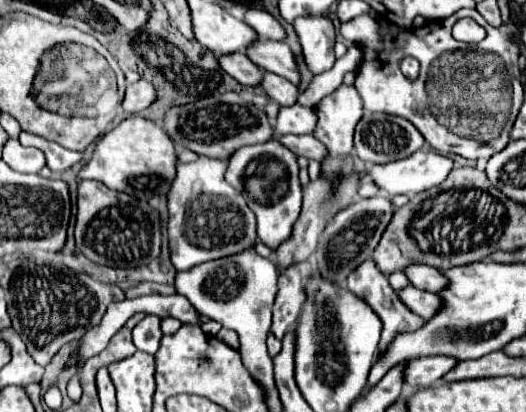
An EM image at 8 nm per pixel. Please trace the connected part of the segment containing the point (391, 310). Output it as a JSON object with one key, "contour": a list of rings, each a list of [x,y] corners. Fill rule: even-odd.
{"contour":[[[365,260],[357,270],[353,270],[353,274],[349,274],[349,280],[347,280],[347,288],[357,296],[361,298],[363,302],[367,302],[373,312],[381,318],[383,322],[383,332],[381,332],[381,342],[379,342],[379,350],[381,354],[385,352],[385,348],[395,340],[397,334],[401,332],[415,332],[419,330],[421,326],[425,326],[425,318],[419,318],[417,314],[413,314],[399,298],[399,294],[389,286],[387,278],[381,274],[381,270],[377,270],[373,266],[373,260]]]}

